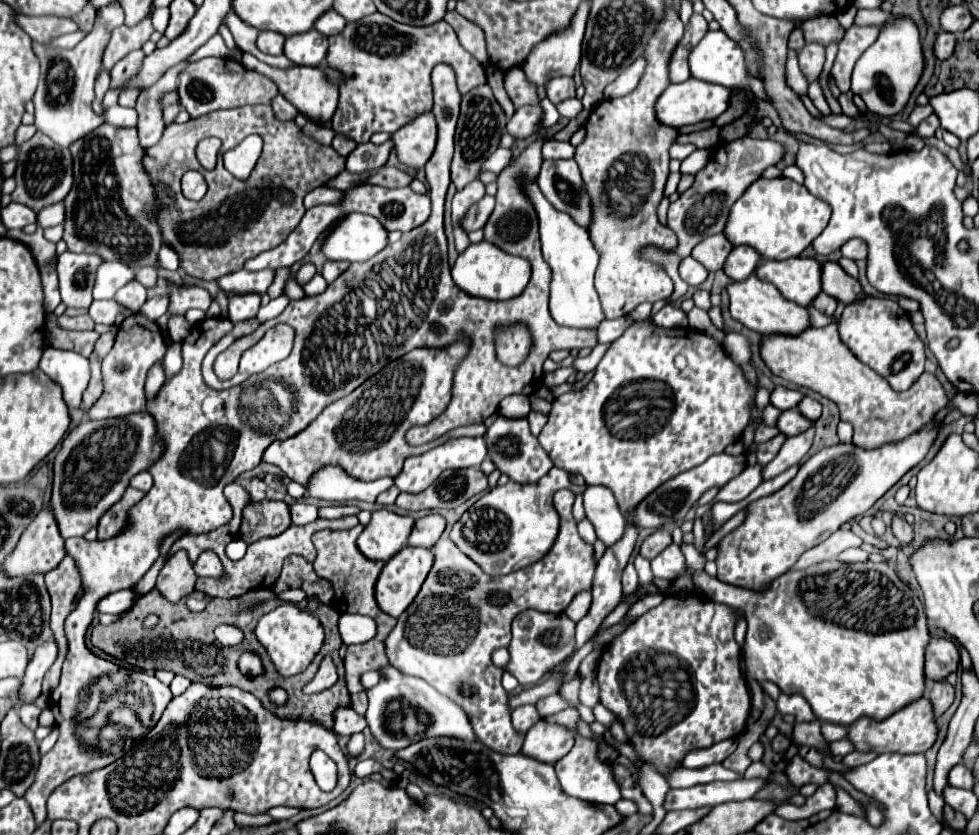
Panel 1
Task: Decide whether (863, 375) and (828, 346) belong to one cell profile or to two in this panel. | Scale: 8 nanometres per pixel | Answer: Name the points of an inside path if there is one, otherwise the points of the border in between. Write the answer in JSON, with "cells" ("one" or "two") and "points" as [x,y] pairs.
{"cells":"one","points":[[845,365]]}

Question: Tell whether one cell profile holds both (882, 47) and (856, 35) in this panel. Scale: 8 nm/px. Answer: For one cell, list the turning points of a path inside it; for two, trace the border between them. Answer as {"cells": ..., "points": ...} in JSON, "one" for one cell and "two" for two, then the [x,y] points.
{"cells":"two","points":[[850,90],[853,68],[857,60],[865,53],[865,50],[878,38],[880,25]]}

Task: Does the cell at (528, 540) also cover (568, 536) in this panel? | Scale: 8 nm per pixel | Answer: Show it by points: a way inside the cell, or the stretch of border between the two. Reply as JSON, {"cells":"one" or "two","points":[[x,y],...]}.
{"cells":"two","points":[[507,574],[536,564],[555,545],[560,530],[560,516],[553,504],[553,498]]}

